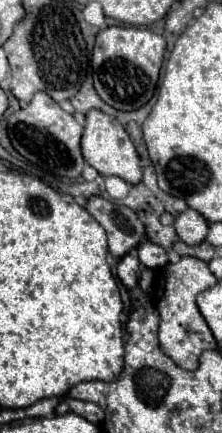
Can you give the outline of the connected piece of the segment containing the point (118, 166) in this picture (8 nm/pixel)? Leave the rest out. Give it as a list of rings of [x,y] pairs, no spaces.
[[[94,108],[86,114],[86,124],[84,124],[84,134],[82,134],[82,156],[102,176],[120,176],[122,180],[126,180],[130,184],[138,184],[142,180],[140,158],[134,150],[132,140],[126,134],[124,126],[114,116],[106,114],[102,110]]]

